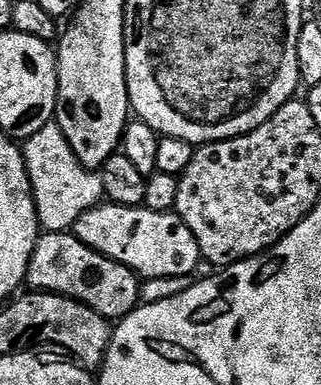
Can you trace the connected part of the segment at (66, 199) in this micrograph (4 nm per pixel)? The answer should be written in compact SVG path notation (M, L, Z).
M55 123L35 131L23 142L25 170L33 188L33 198L37 204L37 224L46 233L63 233L72 230L73 225L88 209L102 204L105 192L100 176L84 169Z

